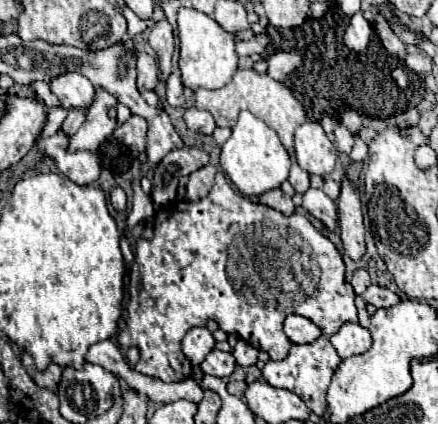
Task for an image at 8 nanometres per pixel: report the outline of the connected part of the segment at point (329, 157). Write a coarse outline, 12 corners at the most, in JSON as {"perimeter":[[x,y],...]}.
{"perimeter":[[318,121],[296,129],[296,161],[328,175],[338,151]]}

